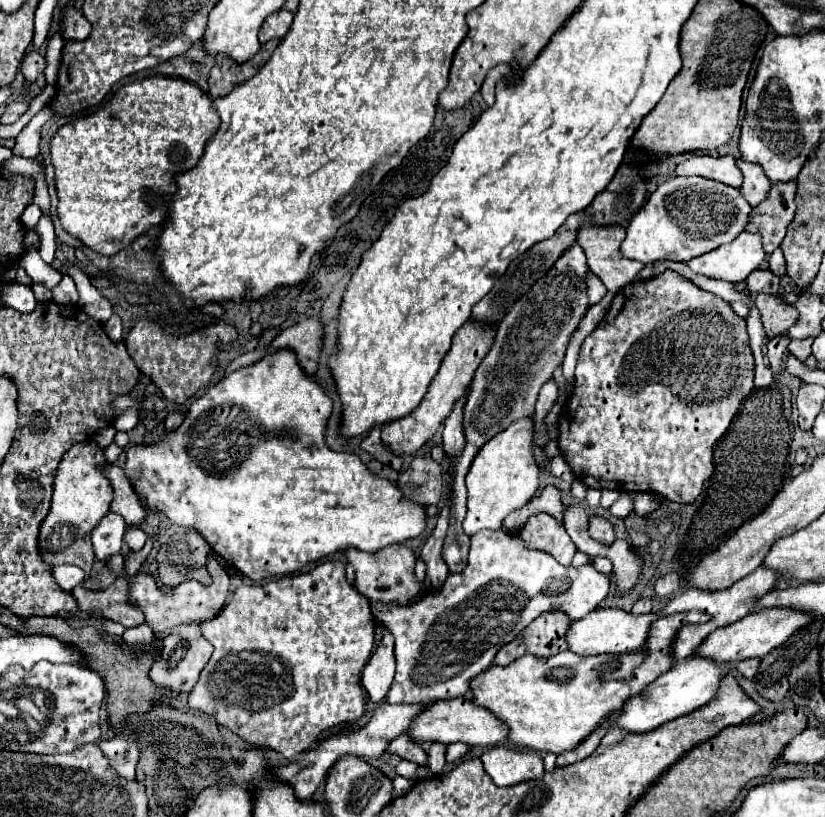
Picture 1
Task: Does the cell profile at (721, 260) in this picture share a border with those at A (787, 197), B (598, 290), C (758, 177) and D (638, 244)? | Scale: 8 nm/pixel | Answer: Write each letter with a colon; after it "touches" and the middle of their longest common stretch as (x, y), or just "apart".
A: touches (760, 239)
B: apart
C: apart
D: touches (713, 249)

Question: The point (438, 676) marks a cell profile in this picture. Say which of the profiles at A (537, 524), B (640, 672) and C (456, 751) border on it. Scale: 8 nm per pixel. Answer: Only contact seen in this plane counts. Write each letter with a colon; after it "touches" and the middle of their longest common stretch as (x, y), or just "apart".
A: touches (539, 550)
B: touches (475, 675)
C: apart

